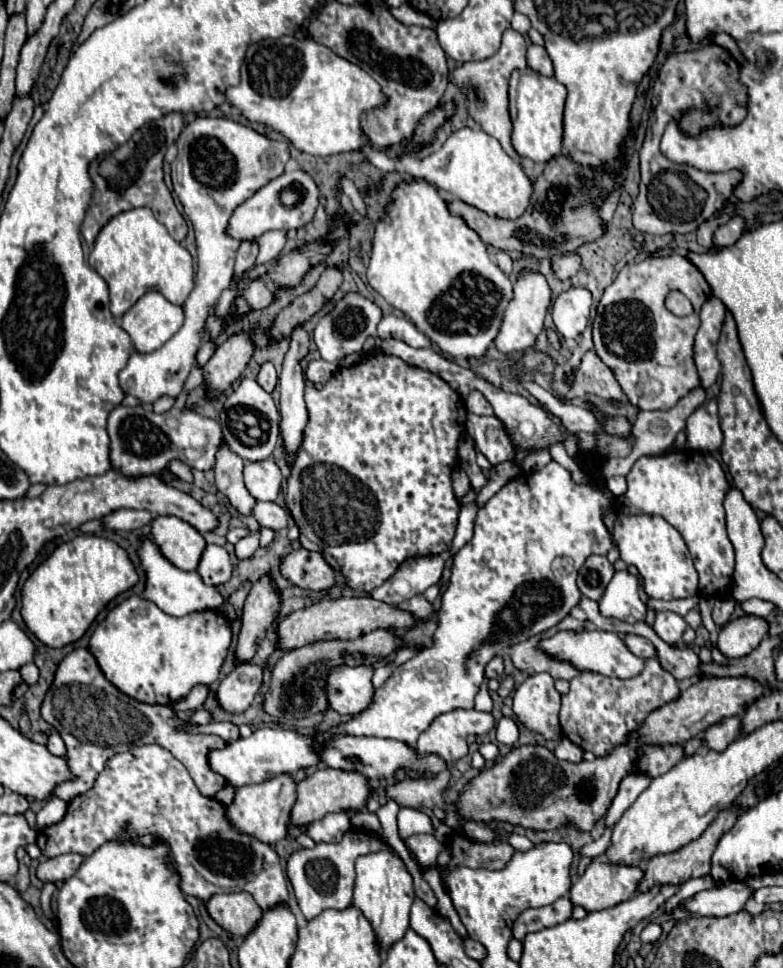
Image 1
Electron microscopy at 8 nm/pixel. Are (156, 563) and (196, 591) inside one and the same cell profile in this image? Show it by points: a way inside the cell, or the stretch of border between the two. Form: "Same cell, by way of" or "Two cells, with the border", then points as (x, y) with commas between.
Same cell, by way of (190, 595)

